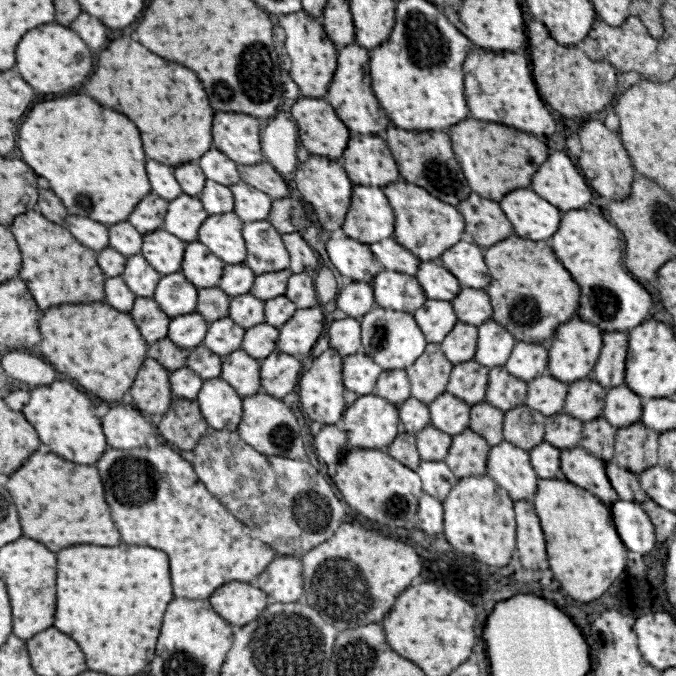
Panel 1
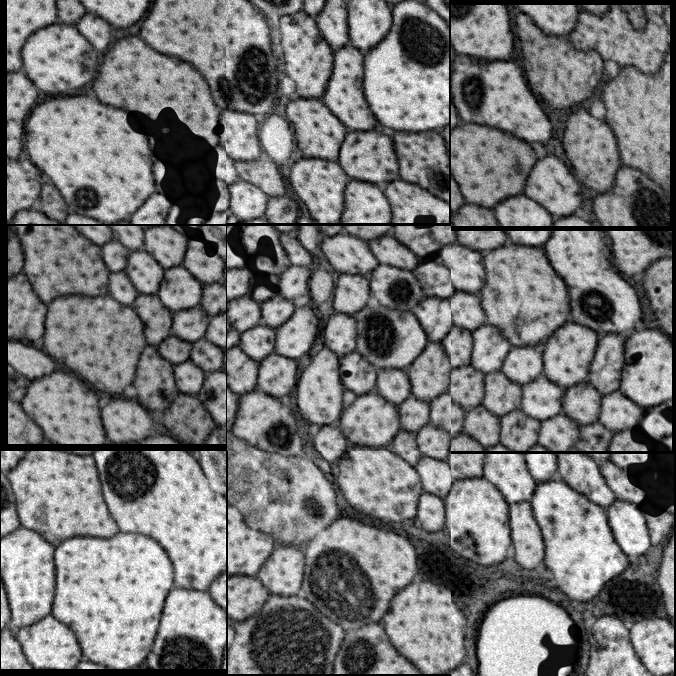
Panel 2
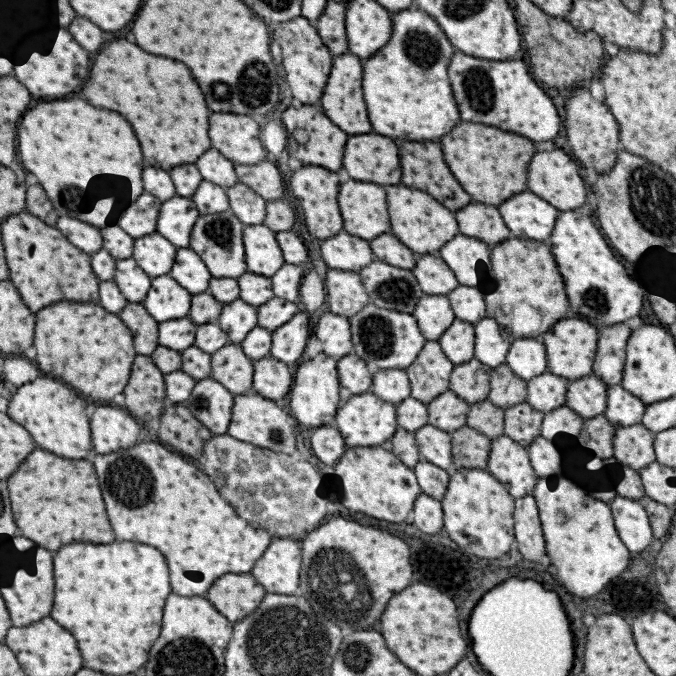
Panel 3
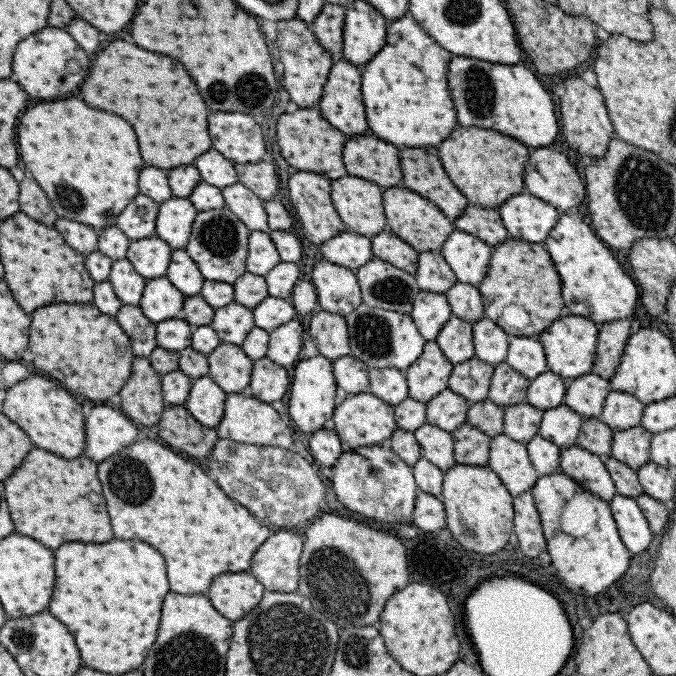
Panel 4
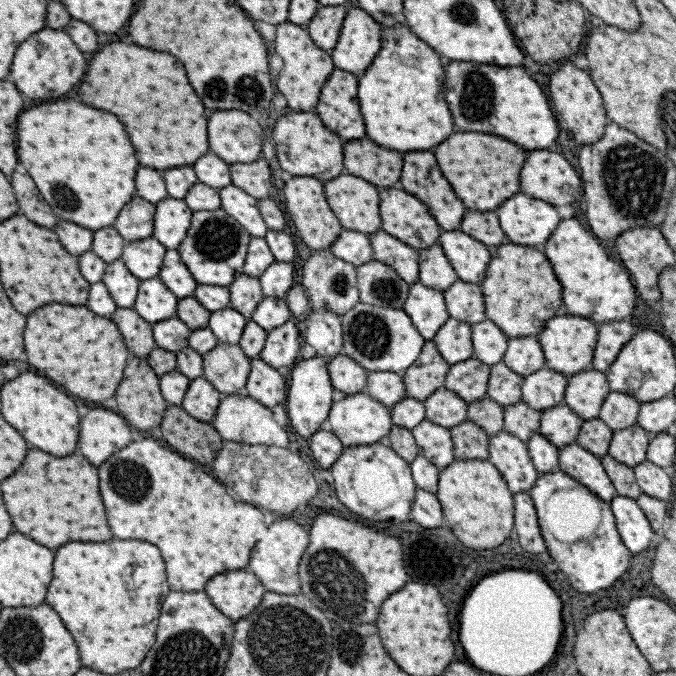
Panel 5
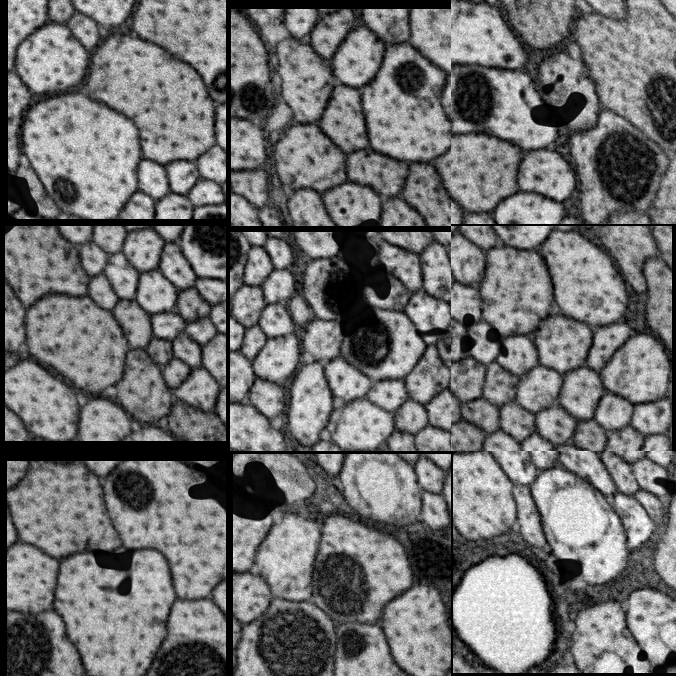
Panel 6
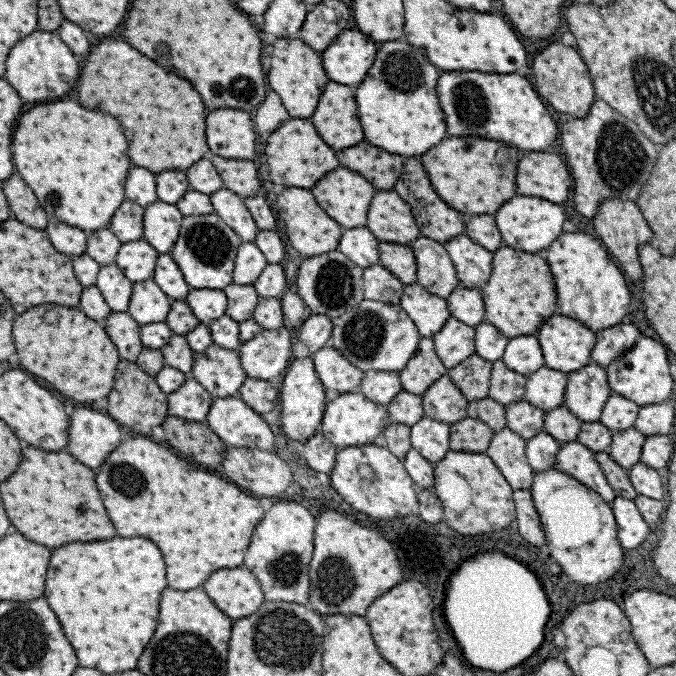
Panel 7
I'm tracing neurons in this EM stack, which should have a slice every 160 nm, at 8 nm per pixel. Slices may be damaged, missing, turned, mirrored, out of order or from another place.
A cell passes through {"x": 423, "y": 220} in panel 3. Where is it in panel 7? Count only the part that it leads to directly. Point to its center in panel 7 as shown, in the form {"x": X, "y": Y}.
{"x": 389, "y": 220}

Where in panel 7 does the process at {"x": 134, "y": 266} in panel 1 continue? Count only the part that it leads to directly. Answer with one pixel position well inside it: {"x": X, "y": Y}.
{"x": 116, "y": 289}

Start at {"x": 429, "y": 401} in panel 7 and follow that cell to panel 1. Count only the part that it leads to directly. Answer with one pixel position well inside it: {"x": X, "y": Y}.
{"x": 446, "y": 413}

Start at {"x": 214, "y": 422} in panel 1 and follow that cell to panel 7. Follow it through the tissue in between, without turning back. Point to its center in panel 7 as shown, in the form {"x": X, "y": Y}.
{"x": 192, "y": 401}

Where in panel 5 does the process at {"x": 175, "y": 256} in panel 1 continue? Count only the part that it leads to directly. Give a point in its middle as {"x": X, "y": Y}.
{"x": 143, "y": 257}

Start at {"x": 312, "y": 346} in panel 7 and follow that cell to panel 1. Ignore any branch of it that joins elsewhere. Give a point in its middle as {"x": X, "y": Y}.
{"x": 344, "y": 335}

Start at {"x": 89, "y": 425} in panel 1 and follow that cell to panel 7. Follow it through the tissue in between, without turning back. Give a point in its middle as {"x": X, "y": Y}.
{"x": 33, "y": 415}

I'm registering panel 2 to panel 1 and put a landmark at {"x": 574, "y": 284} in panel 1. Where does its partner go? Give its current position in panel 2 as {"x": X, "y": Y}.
{"x": 570, "y": 289}

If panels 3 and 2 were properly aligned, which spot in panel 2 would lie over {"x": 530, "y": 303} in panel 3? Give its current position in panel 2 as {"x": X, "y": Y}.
{"x": 526, "y": 308}

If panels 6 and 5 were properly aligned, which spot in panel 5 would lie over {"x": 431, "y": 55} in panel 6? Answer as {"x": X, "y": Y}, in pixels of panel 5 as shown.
{"x": 426, "y": 46}

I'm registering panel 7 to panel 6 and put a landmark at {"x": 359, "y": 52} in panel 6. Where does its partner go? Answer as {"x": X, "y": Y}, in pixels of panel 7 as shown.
{"x": 354, "y": 43}

